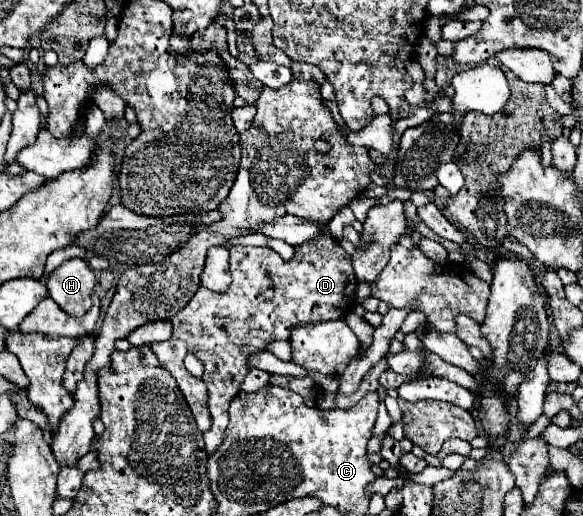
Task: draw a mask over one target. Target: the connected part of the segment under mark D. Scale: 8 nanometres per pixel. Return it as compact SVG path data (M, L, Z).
M316 237L306 245L298 245L296 255L290 261L284 261L270 247L230 247L230 273L232 285L226 293L212 293L210 289L200 287L188 301L188 305L172 317L172 337L186 341L188 351L196 355L204 365L202 381L208 387L208 409L212 415L212 427L204 433L208 453L214 453L214 449L218 449L218 445L222 443L228 425L228 407L238 395L244 377L250 373L248 359L266 351L266 345L270 345L272 341L290 339L290 331L298 323L320 323L346 317L354 307L358 285L354 279L352 257L332 237Z

